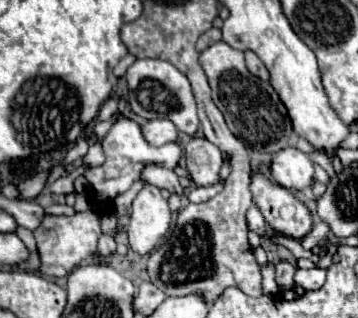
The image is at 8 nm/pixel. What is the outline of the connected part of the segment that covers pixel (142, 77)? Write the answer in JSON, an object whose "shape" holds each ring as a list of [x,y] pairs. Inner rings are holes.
{"shape":[[[136,60],[126,72],[126,80],[130,86],[128,102],[138,116],[146,120],[168,118],[180,132],[194,136],[200,124],[196,114],[196,100],[188,78],[176,66],[172,66],[166,60]]]}

